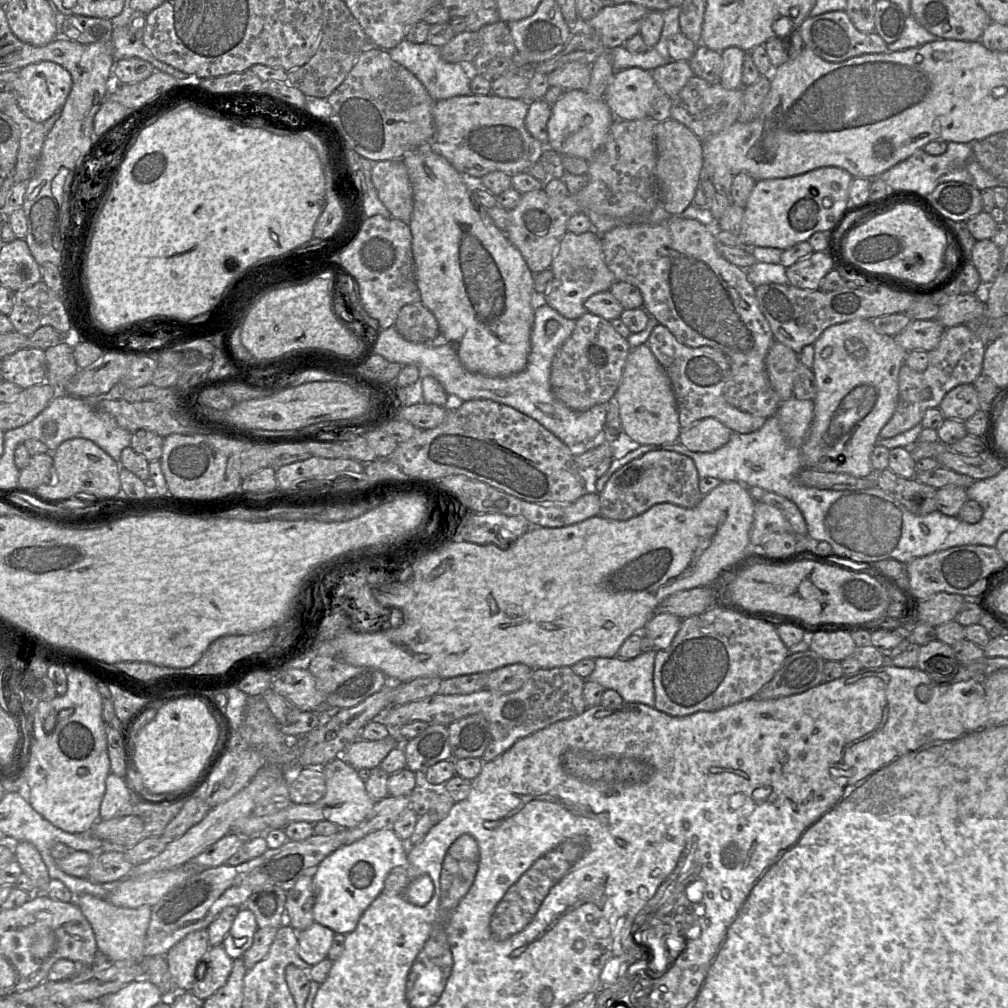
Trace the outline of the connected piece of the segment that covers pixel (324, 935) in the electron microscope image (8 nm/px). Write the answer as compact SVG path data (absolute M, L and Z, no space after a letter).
M314 922L309 928L298 933L297 952L299 957L311 966L327 958L335 932Z

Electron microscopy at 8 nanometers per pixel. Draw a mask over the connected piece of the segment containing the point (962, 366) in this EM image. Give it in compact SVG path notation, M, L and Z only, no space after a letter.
M960 324L946 328L941 336L938 346L928 352L928 366L924 371L917 372L904 364L898 377L899 396L898 403L892 418L882 428L879 438L892 438L901 434L917 424L921 423L922 418L929 408L938 408L944 396L953 388L961 384L970 384L982 373L983 359L986 344L976 335L967 325Z

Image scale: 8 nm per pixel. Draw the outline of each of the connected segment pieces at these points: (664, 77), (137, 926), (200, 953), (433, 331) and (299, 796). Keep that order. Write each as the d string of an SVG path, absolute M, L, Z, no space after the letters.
M669 61L652 70L651 74L661 92L670 98L675 97L694 76L689 61Z
M90 894L75 896L74 903L77 904L90 923L100 955L103 955L110 963L141 961L145 959L143 952L146 932L150 922L151 907L118 907L111 904L105 898L99 898Z
M200 929L189 933L182 940L177 942L165 955L169 972L173 977L178 992L191 991L195 983L195 971L196 978L199 979L200 977L197 975L197 970L203 964L203 966L205 966L205 955L210 947L207 929Z
M422 302L404 306L397 317L395 327L399 334L413 343L438 341L439 325Z
M324 766L286 769L290 800L295 804L313 804L326 792Z

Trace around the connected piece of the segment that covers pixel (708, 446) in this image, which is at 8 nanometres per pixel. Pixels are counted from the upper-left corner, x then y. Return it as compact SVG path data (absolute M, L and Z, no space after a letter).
M715 418L701 419L682 429L678 442L692 452L713 452L724 446L733 431Z

